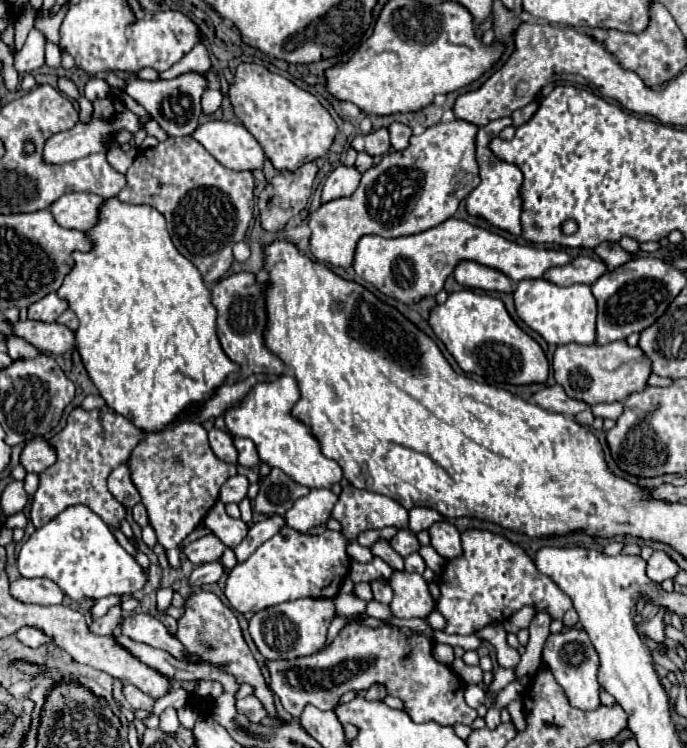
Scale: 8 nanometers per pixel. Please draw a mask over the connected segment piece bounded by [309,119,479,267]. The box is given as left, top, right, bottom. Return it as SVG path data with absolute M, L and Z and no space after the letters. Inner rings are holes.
M453 119L427 127L421 135L413 135L409 147L385 155L377 165L363 173L361 185L351 197L339 197L323 203L309 215L311 253L317 261L335 267L353 263L355 245L363 235L403 237L427 231L453 217L459 201L465 199L479 181L475 161L477 125ZM323 223L323 227L319 227Z

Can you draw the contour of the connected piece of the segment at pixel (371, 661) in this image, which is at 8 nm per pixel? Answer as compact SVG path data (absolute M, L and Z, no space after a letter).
M347 625L327 647L321 651L297 657L295 661L265 661L271 677L271 691L281 699L281 705L293 717L299 717L301 709L311 703L321 711L337 707L345 691L363 691L373 683L387 687L389 695L403 699L405 711L415 723L437 721L441 725L465 723L471 725L477 711L463 699L465 683L457 679L455 671L431 657L433 643L405 627L391 629L387 625L369 629L363 625Z

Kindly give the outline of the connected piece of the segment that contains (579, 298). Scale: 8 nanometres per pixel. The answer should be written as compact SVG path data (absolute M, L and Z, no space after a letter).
M537 279L537 281L519 281L515 289L515 309L519 319L537 331L547 343L553 345L567 345L579 343L589 345L595 341L595 315L597 305L589 285L569 285L559 287L551 281Z

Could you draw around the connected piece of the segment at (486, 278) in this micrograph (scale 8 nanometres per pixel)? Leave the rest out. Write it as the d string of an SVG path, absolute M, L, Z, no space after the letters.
M459 261L453 269L453 277L457 279L457 283L461 283L463 287L469 287L469 289L503 291L503 293L513 291L511 279L505 273L479 265L475 261Z

